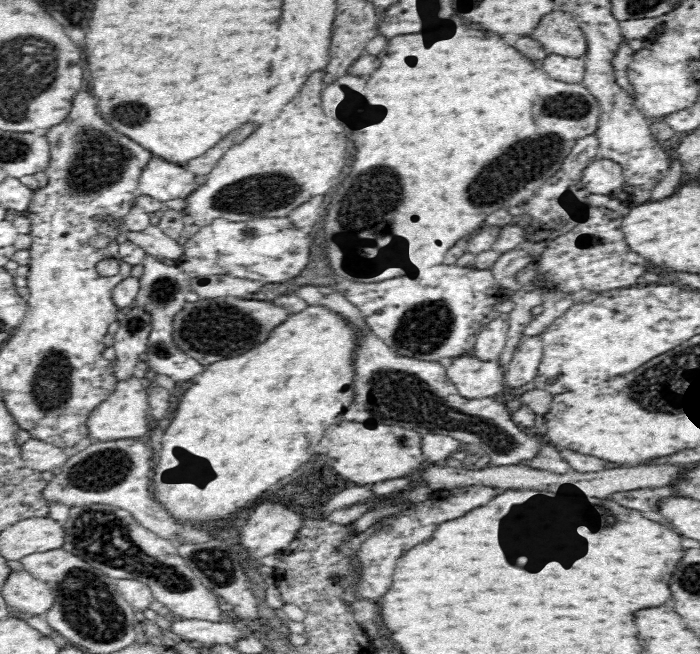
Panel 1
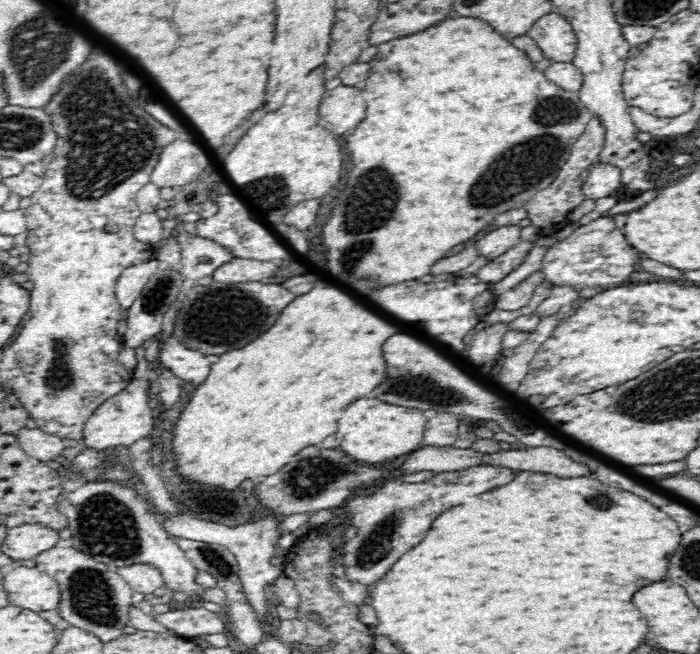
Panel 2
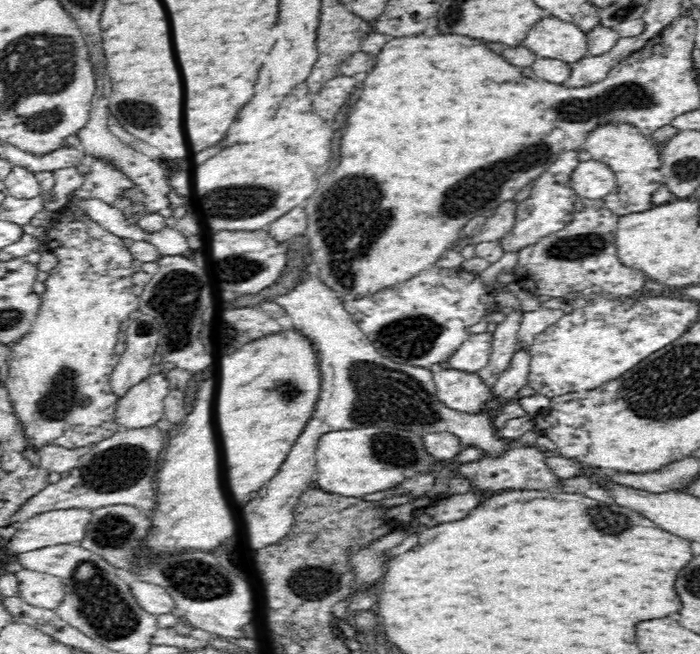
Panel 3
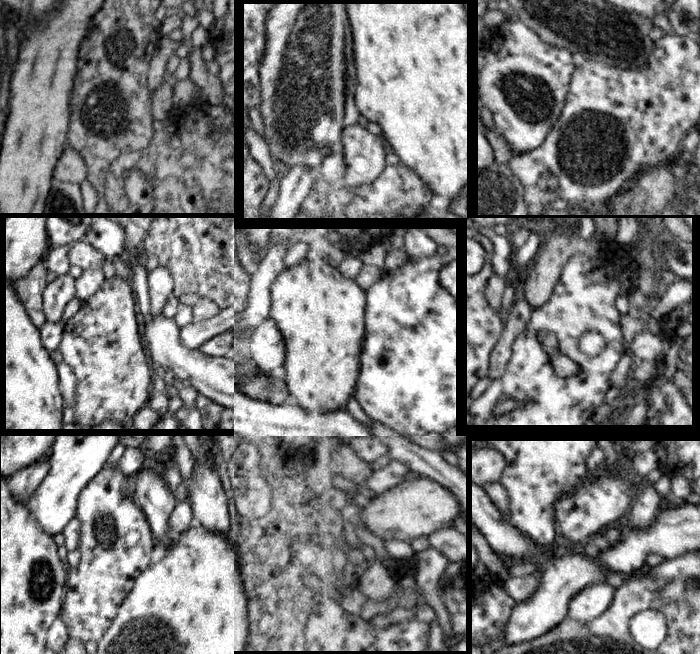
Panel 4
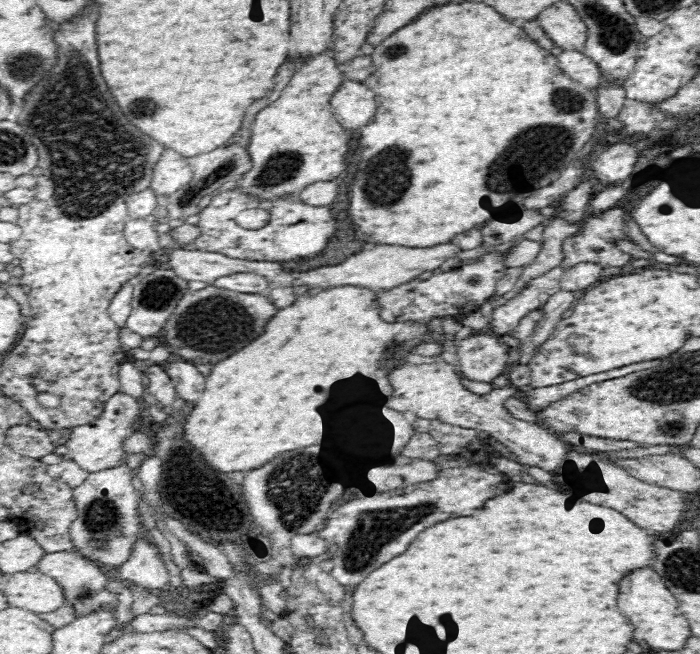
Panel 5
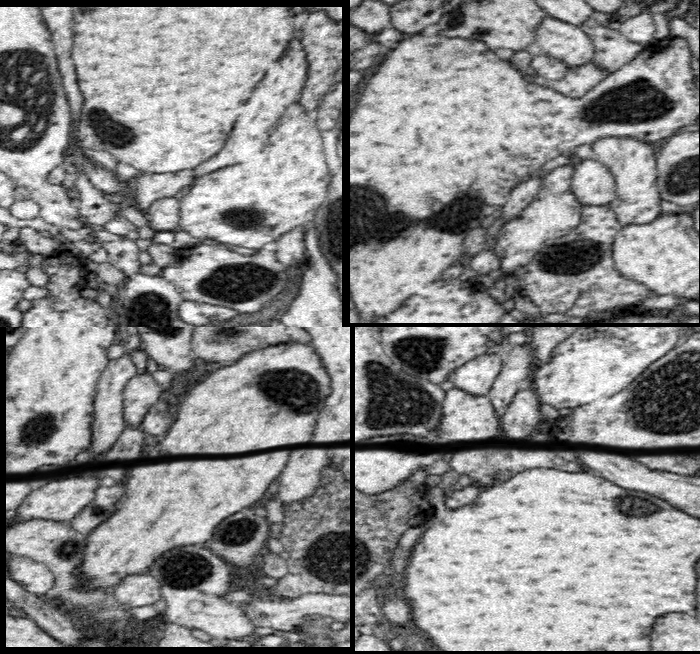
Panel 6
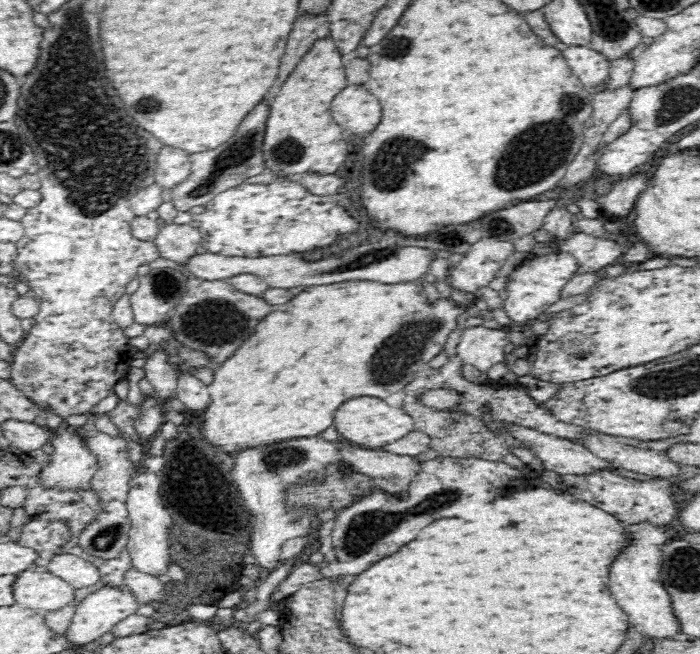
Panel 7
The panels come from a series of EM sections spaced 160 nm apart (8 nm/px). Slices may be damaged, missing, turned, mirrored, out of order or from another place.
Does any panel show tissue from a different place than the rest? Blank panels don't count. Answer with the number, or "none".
4

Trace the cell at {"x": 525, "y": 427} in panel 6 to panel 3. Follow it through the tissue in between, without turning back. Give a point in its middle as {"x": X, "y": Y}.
{"x": 514, "y": 378}

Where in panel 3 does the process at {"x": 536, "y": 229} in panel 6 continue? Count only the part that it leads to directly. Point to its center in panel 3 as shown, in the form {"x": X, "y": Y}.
{"x": 549, "y": 210}

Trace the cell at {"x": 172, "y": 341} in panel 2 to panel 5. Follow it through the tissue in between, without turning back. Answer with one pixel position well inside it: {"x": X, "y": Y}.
{"x": 189, "y": 383}

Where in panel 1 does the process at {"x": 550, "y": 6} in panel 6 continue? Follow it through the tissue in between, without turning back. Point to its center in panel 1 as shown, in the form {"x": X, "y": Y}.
{"x": 623, "y": 133}

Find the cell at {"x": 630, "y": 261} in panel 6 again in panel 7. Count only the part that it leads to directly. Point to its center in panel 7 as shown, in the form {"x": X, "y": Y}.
{"x": 684, "y": 213}

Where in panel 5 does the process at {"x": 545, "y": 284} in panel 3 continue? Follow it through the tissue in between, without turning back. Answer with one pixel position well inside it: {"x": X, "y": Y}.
{"x": 595, "y": 244}

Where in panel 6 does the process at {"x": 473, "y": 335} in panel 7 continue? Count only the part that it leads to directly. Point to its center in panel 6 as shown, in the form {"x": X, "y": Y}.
{"x": 467, "y": 418}

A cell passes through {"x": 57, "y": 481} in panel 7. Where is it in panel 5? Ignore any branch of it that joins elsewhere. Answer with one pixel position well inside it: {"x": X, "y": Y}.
{"x": 98, "y": 446}

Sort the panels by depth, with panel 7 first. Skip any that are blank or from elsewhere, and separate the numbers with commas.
7, 5, 2, 1, 3, 6

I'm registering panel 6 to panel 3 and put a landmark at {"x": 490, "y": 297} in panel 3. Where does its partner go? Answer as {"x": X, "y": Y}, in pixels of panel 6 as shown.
{"x": 498, "y": 304}

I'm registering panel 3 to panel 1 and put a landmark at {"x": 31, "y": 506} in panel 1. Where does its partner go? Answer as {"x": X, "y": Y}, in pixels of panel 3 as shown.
{"x": 44, "y": 504}

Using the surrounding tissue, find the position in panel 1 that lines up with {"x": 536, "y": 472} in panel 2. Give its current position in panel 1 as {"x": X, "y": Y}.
{"x": 523, "y": 488}

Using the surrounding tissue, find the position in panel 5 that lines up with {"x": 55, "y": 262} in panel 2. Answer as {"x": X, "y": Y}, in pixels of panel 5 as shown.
{"x": 48, "y": 271}

